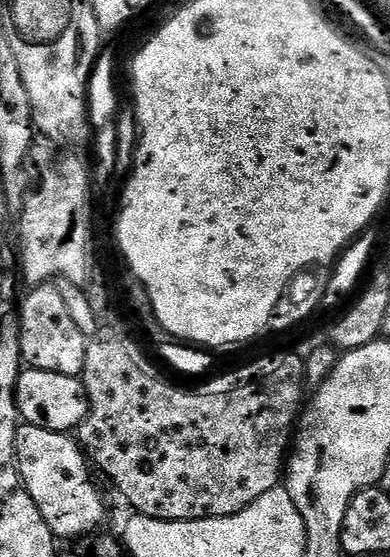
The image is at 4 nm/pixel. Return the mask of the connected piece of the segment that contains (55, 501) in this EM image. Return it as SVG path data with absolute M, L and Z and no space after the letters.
M24 423L16 430L16 460L22 481L30 497L34 497L38 513L42 513L42 521L50 525L57 540L76 539L103 525L104 495L92 480L94 471L88 456L69 432Z

